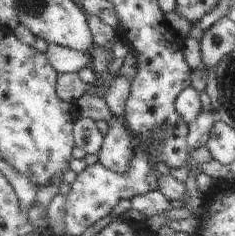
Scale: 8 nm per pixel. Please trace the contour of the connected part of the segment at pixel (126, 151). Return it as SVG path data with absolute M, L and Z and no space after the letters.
M110 116L106 133L96 154L98 163L114 173L121 174L127 170L131 155L128 130L121 120Z

